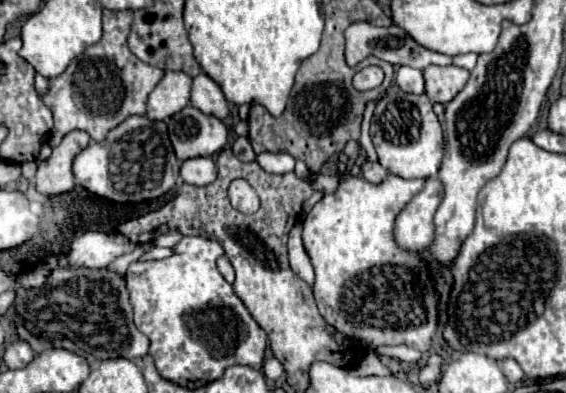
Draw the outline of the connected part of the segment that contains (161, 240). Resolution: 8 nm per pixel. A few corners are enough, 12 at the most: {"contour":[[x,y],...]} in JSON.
{"contour":[[177,230],[157,235],[156,247],[173,247],[183,236]]}

